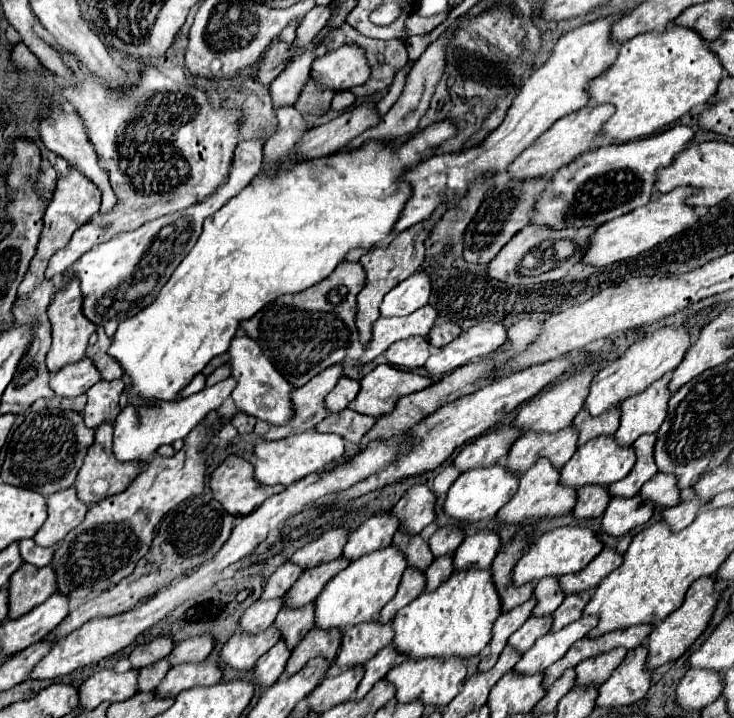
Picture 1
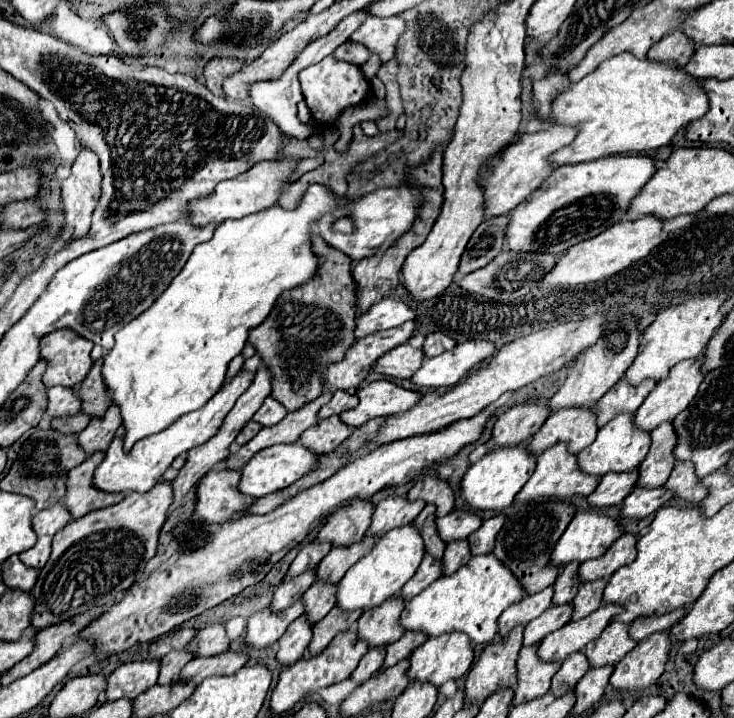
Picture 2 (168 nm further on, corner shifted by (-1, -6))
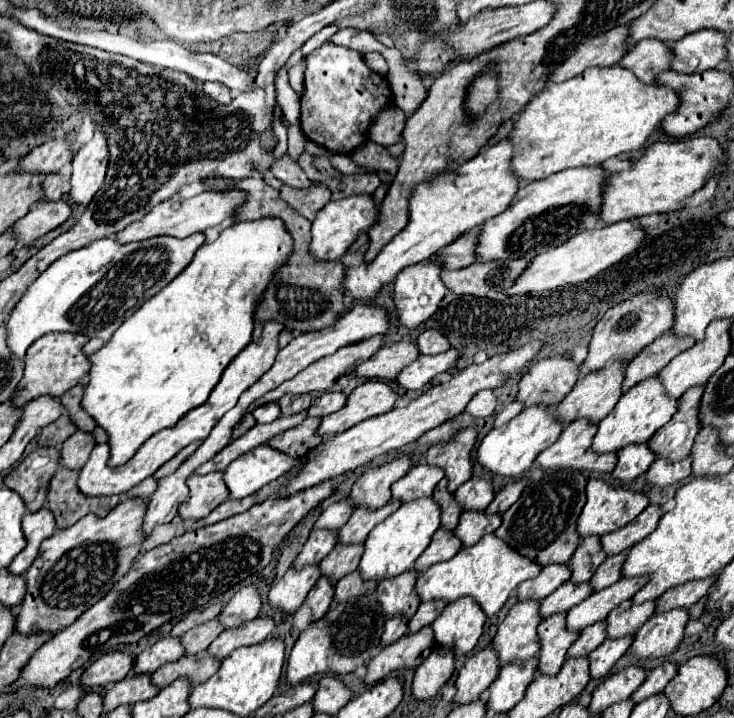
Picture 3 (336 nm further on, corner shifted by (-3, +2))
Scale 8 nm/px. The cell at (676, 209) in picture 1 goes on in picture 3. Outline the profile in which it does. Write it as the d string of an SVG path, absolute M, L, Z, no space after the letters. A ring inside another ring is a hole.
M619 221L607 227L597 227L593 231L583 231L573 235L573 239L557 245L553 251L545 251L537 255L531 265L525 267L525 271L517 277L513 287L509 287L507 295L523 295L533 291L545 291L545 289L557 289L563 285L575 285L581 281L587 281L601 271L609 269L611 265L619 263L625 255L633 253L639 243L643 241L643 229L637 229L631 221Z

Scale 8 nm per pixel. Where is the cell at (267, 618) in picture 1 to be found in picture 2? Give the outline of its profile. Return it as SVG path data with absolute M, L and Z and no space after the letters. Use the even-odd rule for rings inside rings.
M305 571L305 573L297 575L295 579L281 583L269 605L271 613L281 613L287 607L291 607L291 603L297 603L301 599L301 595L307 591L307 587L311 587L313 581L315 581L315 571Z

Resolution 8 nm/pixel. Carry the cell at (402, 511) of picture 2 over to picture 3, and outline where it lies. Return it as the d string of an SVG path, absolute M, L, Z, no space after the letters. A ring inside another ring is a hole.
M419 463L405 477L401 477L399 481L395 481L391 485L393 499L411 501L411 499L419 499L421 495L431 495L435 485L443 477L445 477L445 473L441 471L441 467Z

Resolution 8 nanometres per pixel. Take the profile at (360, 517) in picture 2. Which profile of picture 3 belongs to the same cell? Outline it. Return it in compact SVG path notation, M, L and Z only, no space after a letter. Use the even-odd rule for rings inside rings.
M401 455L383 463L379 467L369 467L355 481L351 499L357 507L379 509L391 499L391 485L401 479L413 467L413 459L409 455Z

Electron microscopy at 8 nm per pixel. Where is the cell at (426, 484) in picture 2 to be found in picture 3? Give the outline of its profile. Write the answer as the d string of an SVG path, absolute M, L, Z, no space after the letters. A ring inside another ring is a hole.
M473 427L461 429L451 441L431 445L427 451L427 463L445 469L445 477L449 479L449 491L455 493L459 485L471 479L473 463L471 451L477 441L477 431Z

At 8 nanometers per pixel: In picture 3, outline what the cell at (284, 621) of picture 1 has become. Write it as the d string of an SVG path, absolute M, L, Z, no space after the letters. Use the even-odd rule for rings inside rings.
M337 543L333 547L333 551L319 563L321 573L329 575L331 583L337 583L343 575L357 569L357 563L359 563L361 555L363 555L363 543L355 543L355 545Z

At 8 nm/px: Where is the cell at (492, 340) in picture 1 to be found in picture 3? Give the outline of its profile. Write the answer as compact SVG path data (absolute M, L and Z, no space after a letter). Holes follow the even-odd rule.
M449 349L445 353L439 355L419 355L411 365L407 365L397 377L395 381L405 387L405 389L421 389L425 387L435 375L445 373L449 367L453 367L457 363L459 353L455 349Z

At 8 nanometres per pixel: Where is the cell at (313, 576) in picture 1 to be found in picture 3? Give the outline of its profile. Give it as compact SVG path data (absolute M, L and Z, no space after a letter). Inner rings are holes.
M391 499L381 511L365 511L365 507L357 507L353 511L353 515L349 517L349 521L345 523L345 527L341 527L339 531L339 541L341 543L361 543L367 539L369 531L383 521L385 517L389 517L397 507L401 505L401 501Z

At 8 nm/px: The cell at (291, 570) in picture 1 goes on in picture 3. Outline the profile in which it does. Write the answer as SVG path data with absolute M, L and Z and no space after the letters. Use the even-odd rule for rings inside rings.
M343 497L335 503L331 503L323 513L321 517L317 519L315 523L315 529L317 527L327 527L327 529L339 529L347 523L347 519L351 517L351 513L355 511L355 507L349 507L349 497Z

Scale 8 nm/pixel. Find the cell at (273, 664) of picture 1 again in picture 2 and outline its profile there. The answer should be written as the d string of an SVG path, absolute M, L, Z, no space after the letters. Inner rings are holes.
M305 615L299 617L299 619L295 619L295 621L289 625L289 629L287 629L287 633L283 635L283 639L279 639L277 663L279 663L283 669L287 669L291 663L297 663L297 661L303 657L305 647L307 647L309 641L311 641L311 635L313 635L313 631L311 631L311 625L307 623Z

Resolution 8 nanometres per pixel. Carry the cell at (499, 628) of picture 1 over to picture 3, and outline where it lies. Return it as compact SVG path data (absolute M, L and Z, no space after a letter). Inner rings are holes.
M545 565L537 577L527 579L517 587L517 595L519 599L543 599L569 581L569 575L569 565Z

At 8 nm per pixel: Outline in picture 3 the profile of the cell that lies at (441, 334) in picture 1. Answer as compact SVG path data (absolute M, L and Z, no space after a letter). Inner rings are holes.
M423 331L417 339L417 349L421 355L437 355L449 349L449 341L439 331Z

